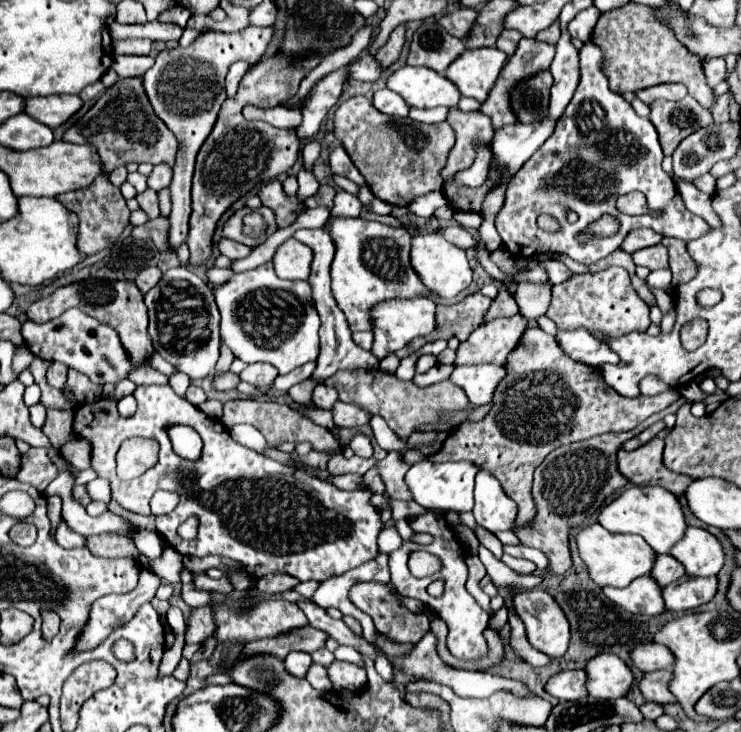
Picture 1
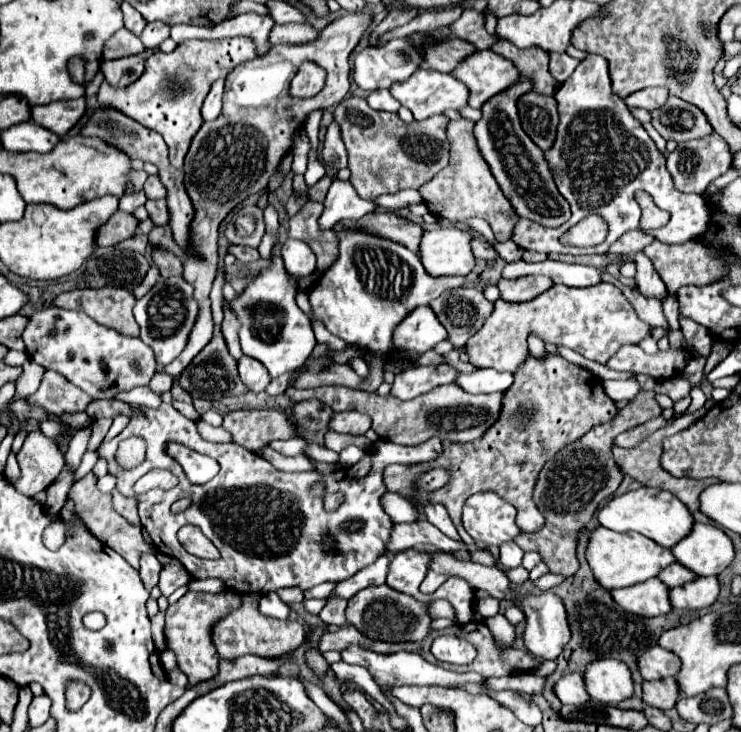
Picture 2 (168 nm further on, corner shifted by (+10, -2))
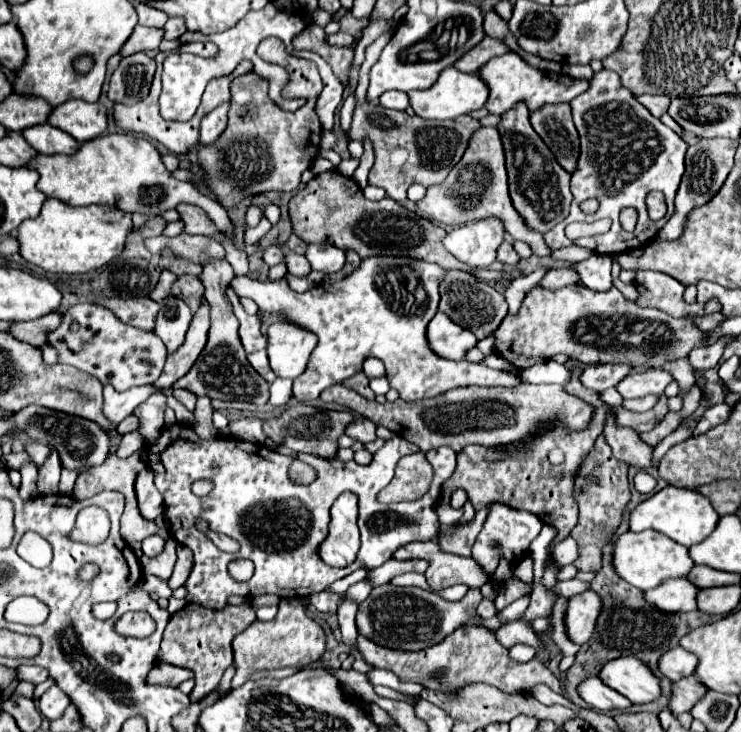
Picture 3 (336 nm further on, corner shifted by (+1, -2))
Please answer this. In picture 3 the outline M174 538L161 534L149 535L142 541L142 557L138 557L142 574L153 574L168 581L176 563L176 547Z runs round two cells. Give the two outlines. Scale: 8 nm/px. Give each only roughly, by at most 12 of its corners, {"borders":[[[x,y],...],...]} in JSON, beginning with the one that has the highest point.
{"borders":[[[149,535],[142,541],[142,551],[156,557],[163,551],[166,537]],[[174,538],[156,557],[138,557],[142,574],[168,581],[176,563]]]}

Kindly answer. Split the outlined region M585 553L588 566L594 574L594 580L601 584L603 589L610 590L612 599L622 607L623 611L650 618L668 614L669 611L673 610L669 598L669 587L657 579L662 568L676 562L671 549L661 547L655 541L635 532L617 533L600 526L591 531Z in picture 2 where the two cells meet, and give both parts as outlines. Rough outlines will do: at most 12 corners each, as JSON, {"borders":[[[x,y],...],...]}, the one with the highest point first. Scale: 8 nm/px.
{"borders":[[[602,526],[585,553],[606,590],[657,577],[671,549]],[[657,577],[611,589],[623,611],[659,617],[673,610]]]}

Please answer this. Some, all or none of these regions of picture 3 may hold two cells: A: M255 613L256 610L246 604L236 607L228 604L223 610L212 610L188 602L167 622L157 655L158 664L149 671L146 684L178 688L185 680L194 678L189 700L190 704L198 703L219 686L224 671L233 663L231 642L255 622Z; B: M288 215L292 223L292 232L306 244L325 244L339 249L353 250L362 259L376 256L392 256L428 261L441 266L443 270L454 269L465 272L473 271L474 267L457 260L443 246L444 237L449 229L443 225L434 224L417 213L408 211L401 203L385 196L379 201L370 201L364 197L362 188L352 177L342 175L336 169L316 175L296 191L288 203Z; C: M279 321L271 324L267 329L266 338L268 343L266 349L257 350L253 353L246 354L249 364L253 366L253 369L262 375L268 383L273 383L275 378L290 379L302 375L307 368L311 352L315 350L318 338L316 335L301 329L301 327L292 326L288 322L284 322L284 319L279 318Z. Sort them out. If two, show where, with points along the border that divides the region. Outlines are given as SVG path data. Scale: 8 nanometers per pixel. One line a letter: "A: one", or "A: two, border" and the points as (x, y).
A: two, border (158, 662), (168, 662), (183, 666), (194, 677)
B: one
C: two, border (266, 349), (268, 365), (276, 377)

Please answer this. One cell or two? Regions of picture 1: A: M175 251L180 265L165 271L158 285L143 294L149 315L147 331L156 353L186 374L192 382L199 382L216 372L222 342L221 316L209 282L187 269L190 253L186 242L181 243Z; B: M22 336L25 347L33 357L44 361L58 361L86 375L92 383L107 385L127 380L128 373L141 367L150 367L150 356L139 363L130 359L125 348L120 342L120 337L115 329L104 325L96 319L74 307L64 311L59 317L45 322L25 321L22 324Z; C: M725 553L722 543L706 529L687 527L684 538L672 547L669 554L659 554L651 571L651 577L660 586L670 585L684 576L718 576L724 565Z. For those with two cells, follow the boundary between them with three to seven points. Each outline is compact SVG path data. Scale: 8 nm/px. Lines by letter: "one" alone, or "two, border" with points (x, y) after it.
A: one
B: one
C: two, border (668, 554), (683, 567), (687, 575)

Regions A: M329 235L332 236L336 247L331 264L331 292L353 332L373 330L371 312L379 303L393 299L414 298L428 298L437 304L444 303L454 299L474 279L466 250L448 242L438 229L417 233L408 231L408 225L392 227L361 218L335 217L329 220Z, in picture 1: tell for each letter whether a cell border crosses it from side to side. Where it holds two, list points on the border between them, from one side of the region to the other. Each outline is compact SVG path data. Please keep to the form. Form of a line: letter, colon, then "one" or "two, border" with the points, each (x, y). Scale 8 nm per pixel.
A: two, border (414, 232), (410, 240), (410, 261), (412, 267), (424, 287), (435, 294), (440, 301)

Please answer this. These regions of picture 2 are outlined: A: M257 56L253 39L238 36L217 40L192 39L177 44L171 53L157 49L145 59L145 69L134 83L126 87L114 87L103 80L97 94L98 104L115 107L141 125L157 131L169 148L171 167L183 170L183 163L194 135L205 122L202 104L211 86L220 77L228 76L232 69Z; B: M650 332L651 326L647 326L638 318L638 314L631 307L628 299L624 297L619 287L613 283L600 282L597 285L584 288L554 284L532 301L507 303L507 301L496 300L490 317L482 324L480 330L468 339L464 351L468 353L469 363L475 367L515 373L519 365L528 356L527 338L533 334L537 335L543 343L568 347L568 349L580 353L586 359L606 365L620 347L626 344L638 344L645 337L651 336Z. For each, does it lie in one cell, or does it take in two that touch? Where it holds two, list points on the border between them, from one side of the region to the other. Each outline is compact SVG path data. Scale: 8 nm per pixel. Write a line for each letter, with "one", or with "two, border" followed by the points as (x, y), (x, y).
A: one
B: one

